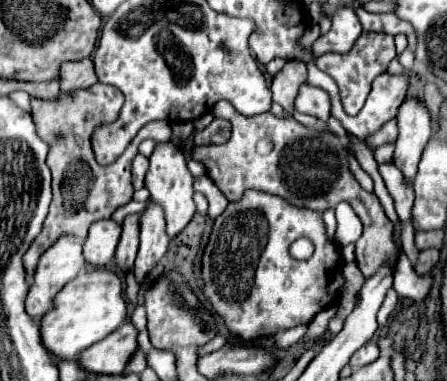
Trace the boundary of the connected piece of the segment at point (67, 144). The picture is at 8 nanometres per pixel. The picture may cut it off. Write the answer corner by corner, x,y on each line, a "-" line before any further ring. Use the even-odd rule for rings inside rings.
91,85
89,89
75,91
69,95
61,95
57,101
31,101
35,111
35,123
39,137
49,143
49,155
47,165
53,175
53,201
49,207
49,215
43,223
43,231
35,237
27,253
23,255
23,265
27,271
27,281
33,281
33,273
37,267
39,257
47,247
55,243
55,239
63,233
75,235
79,241
87,239
89,225
97,219
111,217
111,213
129,203
133,197
133,183
131,183
131,161
137,155
137,147
145,139
153,141
169,141
171,139
171,127
167,121
151,121
145,127
139,129
135,139
127,145
123,155
119,155
111,165
99,165
91,147
93,131
99,125
113,123
119,117
119,111
123,107
123,93
113,85
-
55,135
65,135
61,141
55,141
-
83,175
89,183
89,187
83,191

